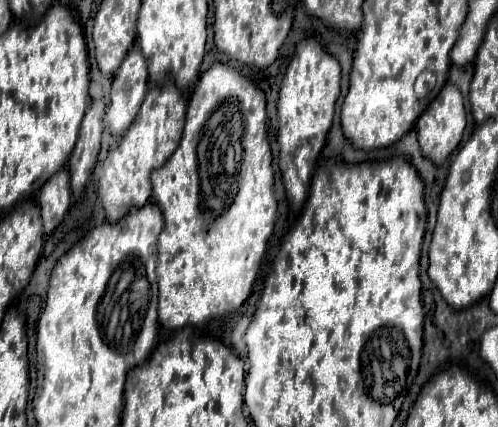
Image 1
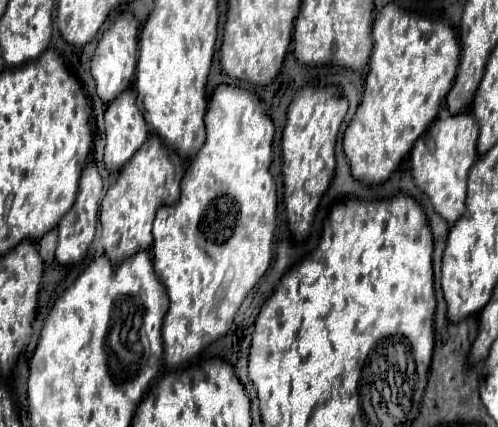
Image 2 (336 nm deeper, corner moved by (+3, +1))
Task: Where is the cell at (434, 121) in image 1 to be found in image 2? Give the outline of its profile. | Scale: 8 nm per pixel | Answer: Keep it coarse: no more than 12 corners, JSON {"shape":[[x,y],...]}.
{"shape":[[444,115],[410,153],[416,187],[454,225],[466,213],[478,123]]}

